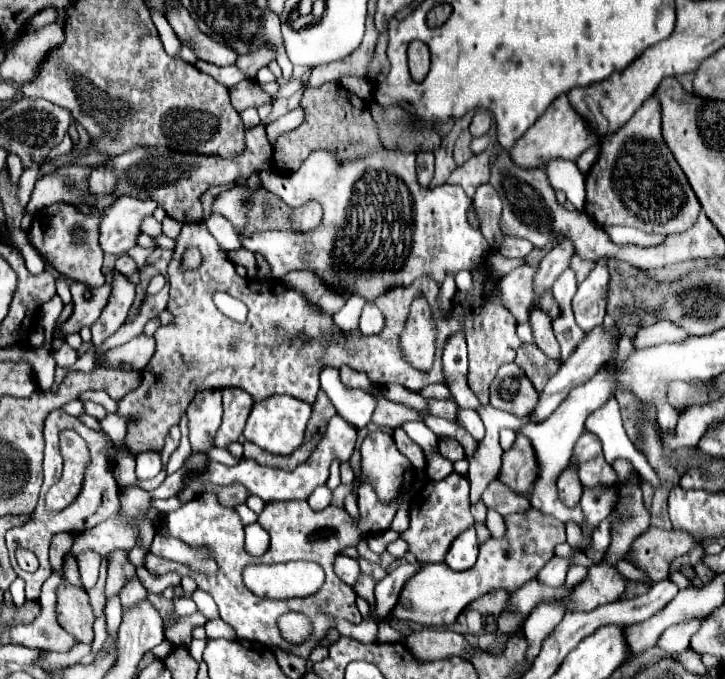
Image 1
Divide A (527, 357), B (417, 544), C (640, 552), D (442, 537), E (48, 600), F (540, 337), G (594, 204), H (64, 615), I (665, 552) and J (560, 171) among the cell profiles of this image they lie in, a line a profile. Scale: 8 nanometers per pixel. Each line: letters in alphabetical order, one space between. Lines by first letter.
A
B D
C I
E
F
G
H
J

